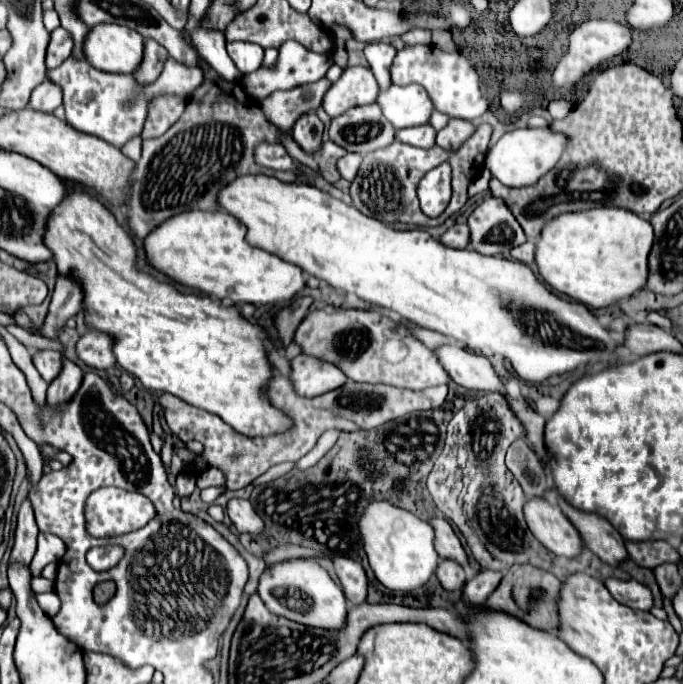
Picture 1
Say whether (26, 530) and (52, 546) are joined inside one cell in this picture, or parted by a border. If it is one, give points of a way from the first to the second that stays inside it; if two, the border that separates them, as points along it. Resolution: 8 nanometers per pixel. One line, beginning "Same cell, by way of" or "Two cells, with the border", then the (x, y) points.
Two cells, with the border (29, 566), (31, 565), (32, 559), (34, 558), (34, 555), (37, 551), (37, 538), (39, 532)

